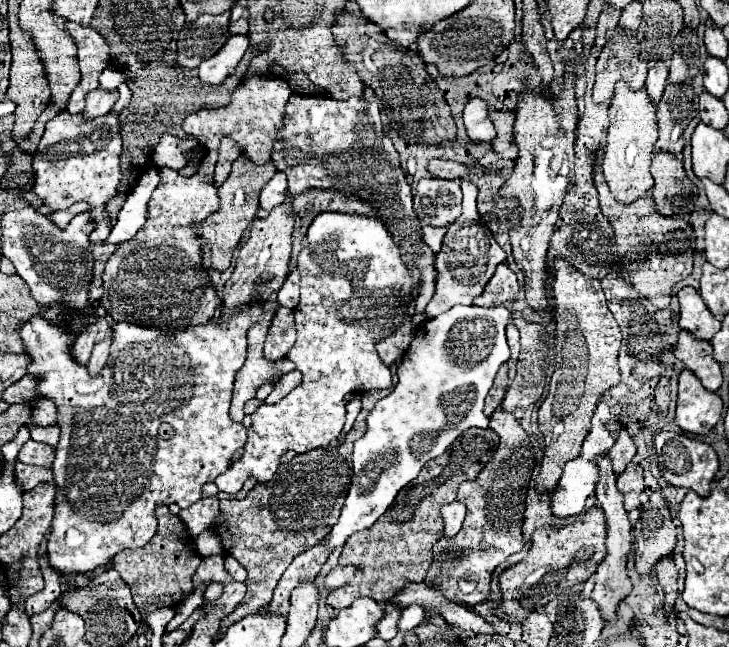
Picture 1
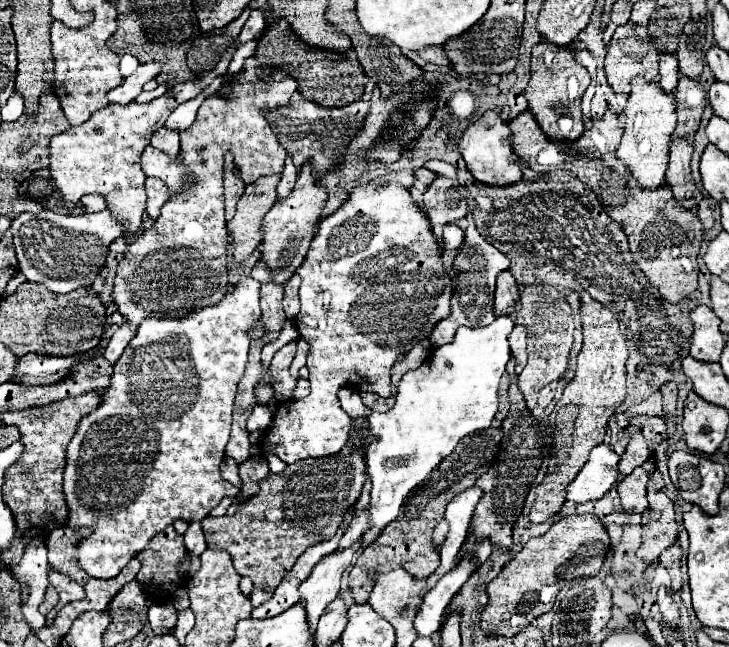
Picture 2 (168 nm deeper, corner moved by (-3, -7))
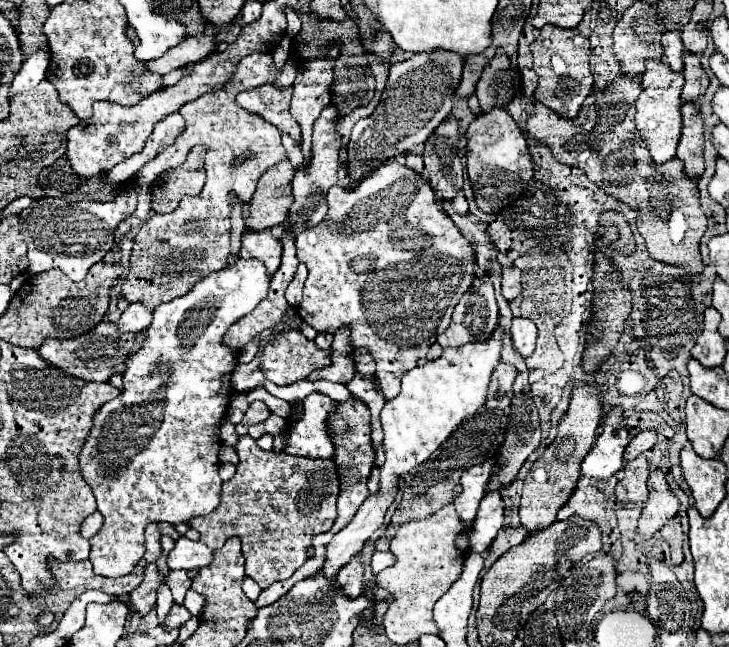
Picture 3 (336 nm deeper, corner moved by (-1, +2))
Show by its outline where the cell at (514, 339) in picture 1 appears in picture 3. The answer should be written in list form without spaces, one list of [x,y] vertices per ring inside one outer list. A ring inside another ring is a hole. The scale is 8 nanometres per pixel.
[[[513,318],[511,326],[511,336],[513,336],[513,348],[523,356],[531,356],[535,350],[535,340],[537,340],[537,328],[531,320],[527,318]]]

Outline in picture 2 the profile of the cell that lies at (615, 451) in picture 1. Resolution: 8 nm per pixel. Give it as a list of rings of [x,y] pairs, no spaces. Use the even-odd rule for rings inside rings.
[[[637,433],[637,435],[631,437],[631,441],[629,441],[629,445],[627,445],[627,449],[625,449],[625,453],[623,453],[621,461],[619,461],[619,471],[623,475],[629,475],[635,467],[643,465],[647,461],[647,457],[649,457],[647,441],[645,441],[643,435]]]

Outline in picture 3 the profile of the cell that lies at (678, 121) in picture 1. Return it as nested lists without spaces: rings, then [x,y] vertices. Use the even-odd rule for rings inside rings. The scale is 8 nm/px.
[[[685,54],[683,62],[685,62],[685,68],[683,68],[685,86],[681,90],[681,104],[685,104],[685,102],[697,102],[697,98],[701,98],[705,94],[707,86],[709,86],[709,76],[701,68],[699,56]]]

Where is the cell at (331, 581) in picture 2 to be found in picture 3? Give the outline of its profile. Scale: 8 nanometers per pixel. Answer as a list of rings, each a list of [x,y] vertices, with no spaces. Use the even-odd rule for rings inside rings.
[[[393,494],[369,496],[361,504],[353,520],[333,536],[325,552],[325,566],[321,568],[321,574],[327,580],[333,580],[337,576],[337,570],[341,570],[345,562],[349,562],[355,554],[361,552],[363,544],[383,524],[383,516],[393,500],[395,500]]]

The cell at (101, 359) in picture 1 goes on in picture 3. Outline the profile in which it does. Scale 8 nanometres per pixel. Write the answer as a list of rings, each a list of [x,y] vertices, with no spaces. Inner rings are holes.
[[[129,304],[129,308],[121,314],[117,328],[127,334],[127,332],[137,332],[137,330],[145,330],[151,324],[151,312],[143,308],[141,304]]]

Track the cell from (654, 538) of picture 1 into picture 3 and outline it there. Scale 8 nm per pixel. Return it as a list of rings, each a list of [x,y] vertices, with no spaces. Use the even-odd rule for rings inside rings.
[[[661,470],[649,474],[647,486],[649,486],[649,500],[641,512],[637,526],[637,532],[645,540],[653,538],[661,530],[661,526],[667,524],[671,518],[675,518],[679,512],[679,500],[669,490],[665,474]]]

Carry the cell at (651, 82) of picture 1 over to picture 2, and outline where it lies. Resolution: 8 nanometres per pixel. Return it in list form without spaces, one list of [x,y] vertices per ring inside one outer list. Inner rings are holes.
[[[665,53],[661,55],[661,61],[659,61],[659,85],[671,93],[675,91],[677,87],[677,81],[679,81],[679,67],[677,67],[677,57],[671,55],[671,53]]]

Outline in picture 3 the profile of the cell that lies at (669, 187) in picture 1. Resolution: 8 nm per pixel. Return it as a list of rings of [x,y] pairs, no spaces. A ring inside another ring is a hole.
[[[683,104],[683,130],[677,144],[677,158],[683,162],[685,176],[697,180],[705,166],[703,166],[703,120],[697,112],[695,104]]]

